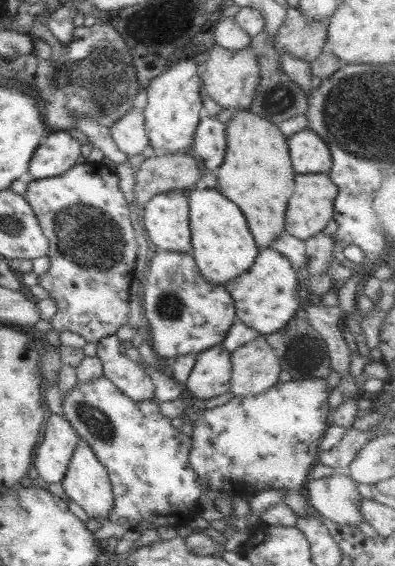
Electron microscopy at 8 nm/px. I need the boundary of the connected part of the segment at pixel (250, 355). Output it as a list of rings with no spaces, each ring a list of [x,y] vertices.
[[[260,335],[231,352],[231,382],[229,390],[235,396],[255,396],[278,382],[281,371],[278,356]]]

